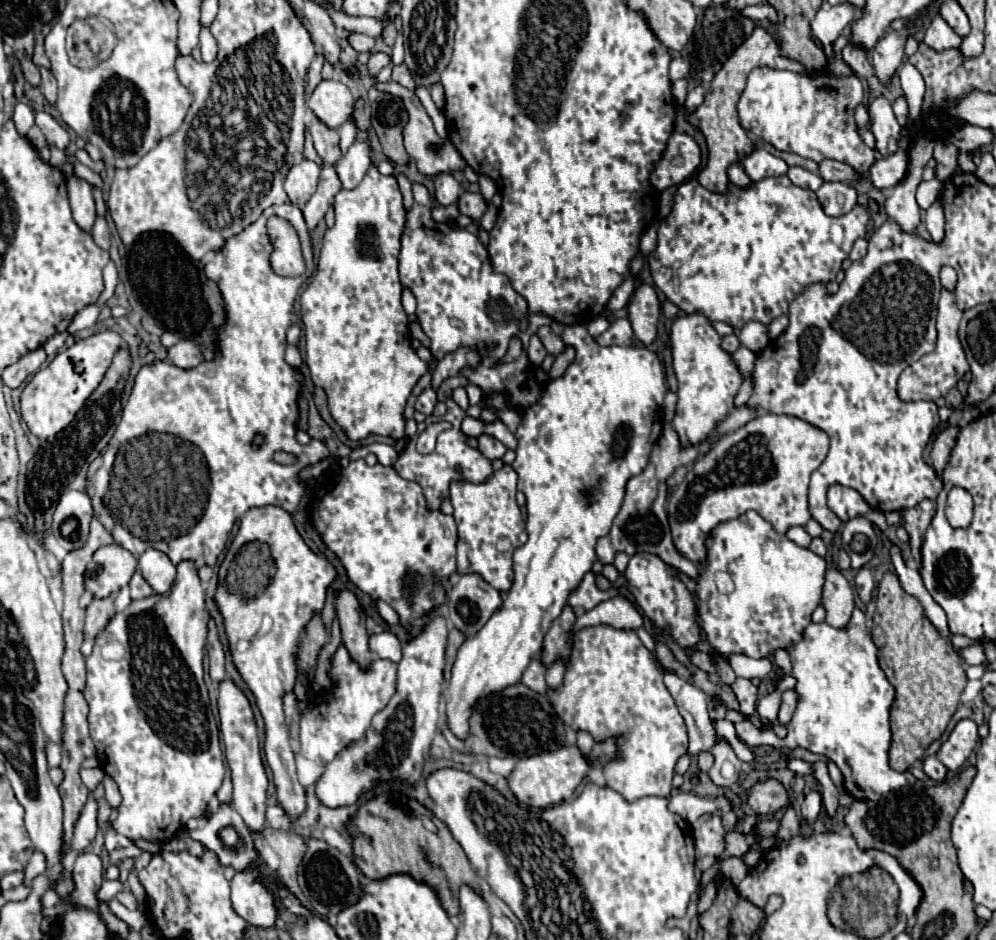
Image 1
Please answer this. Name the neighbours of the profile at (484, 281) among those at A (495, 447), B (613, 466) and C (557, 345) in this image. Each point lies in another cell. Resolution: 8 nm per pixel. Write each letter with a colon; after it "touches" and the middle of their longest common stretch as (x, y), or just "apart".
A: apart
B: touches (536, 402)
C: touches (540, 326)

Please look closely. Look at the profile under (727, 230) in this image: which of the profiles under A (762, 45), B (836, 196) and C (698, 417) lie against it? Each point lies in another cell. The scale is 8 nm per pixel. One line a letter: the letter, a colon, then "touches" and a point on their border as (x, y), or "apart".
A: touches (710, 189)
B: touches (826, 213)
C: touches (697, 313)

